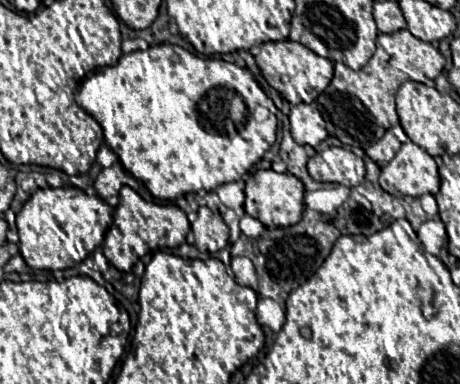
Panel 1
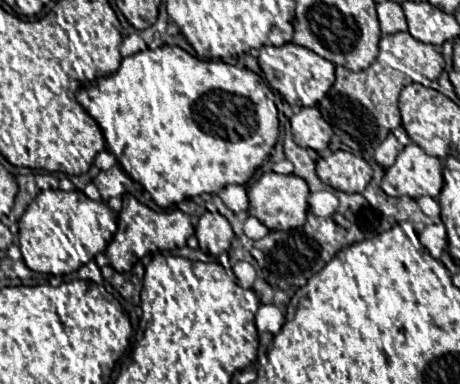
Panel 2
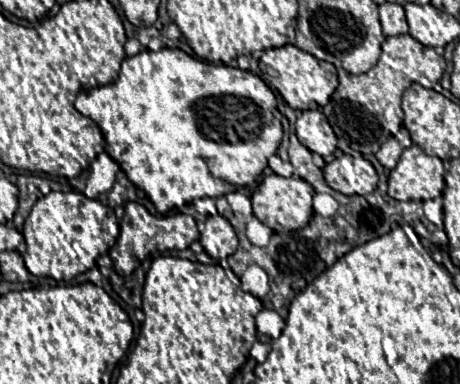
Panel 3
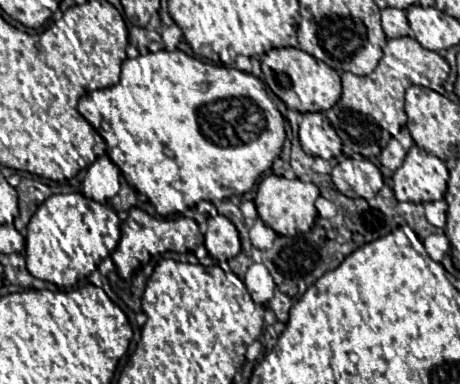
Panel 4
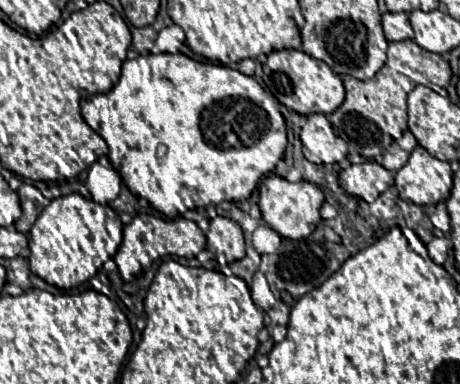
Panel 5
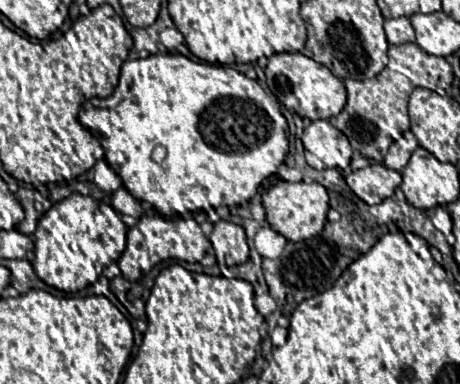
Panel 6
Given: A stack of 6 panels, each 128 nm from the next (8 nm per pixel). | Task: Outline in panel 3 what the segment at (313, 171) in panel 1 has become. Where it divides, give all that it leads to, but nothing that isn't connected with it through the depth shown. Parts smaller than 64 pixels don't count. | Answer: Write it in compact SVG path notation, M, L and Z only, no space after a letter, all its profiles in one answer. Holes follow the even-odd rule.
M362 156L334 158L330 164L326 164L324 178L330 188L346 196L368 196L378 186L378 174L374 166Z

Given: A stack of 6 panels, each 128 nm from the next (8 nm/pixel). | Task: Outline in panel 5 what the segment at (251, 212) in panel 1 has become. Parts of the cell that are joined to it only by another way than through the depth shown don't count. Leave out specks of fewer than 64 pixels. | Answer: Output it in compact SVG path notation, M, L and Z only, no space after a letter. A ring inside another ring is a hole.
M268 176L260 184L260 210L262 210L262 220L276 230L282 238L290 240L300 240L310 236L318 224L322 222L320 218L320 208L324 204L324 192L306 180L300 180L296 184L280 178L280 176Z

